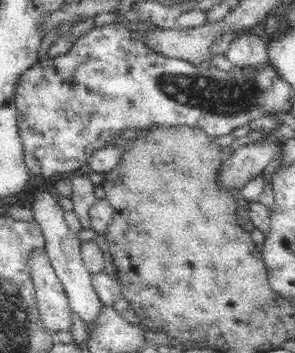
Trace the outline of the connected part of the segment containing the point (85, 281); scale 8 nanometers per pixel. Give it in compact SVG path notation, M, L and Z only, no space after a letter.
M41 189L41 191L36 190L31 199L33 199L31 205L33 205L34 220L40 225L42 230L48 259L55 274L57 274L61 284L63 284L70 312L77 314L84 323L93 323L102 309L102 304L92 286L92 277L83 264L78 236L65 224L64 210L59 205L58 195L53 191L50 193L45 191L45 189Z

